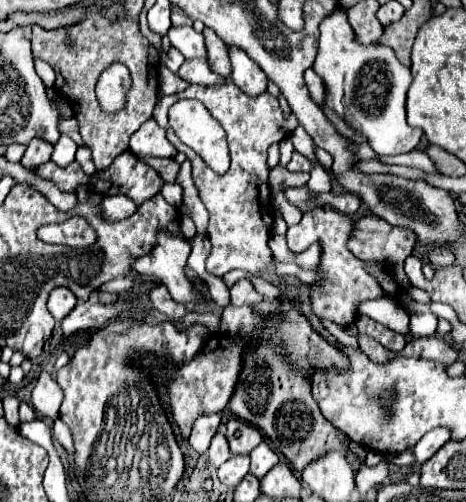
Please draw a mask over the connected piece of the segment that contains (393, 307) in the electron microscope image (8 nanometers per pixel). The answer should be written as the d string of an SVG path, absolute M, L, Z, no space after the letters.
M375 299L369 303L361 303L361 315L367 315L375 319L377 323L383 323L385 327L405 335L405 327L409 323L407 311L393 299Z

